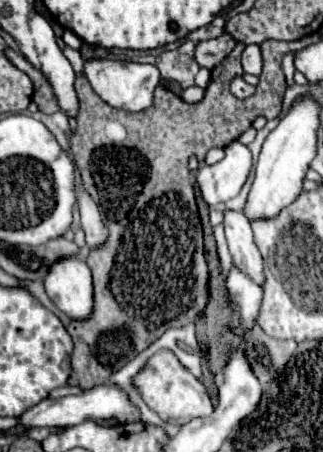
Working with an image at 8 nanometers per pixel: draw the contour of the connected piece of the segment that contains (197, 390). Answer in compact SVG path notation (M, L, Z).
M162 349L150 357L150 361L142 367L142 373L134 377L134 385L140 389L140 397L148 407L152 407L162 421L172 423L188 423L194 417L206 417L212 413L212 401L210 395L200 379L196 379L188 369L182 367L178 357L170 353L168 349Z

